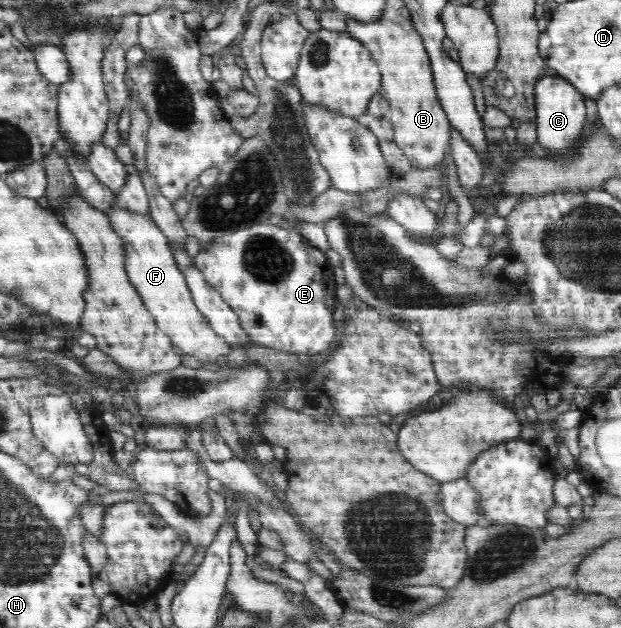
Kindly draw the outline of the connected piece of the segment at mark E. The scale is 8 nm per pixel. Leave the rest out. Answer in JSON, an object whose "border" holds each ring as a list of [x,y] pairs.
{"border":[[[271,223],[242,226],[238,231],[228,231],[218,236],[194,257],[195,267],[202,271],[211,284],[238,315],[244,332],[256,345],[284,352],[318,355],[327,352],[338,338],[333,323],[333,314],[338,304],[336,280],[329,255],[309,245],[307,240],[294,230]]]}

